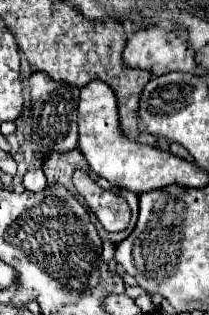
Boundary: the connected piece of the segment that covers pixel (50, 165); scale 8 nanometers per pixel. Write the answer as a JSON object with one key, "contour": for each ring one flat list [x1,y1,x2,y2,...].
{"contour":[[75,147,73,151,67,151,65,155,49,155,49,159,43,163,43,171,47,175,47,183,49,185,65,185,73,191,73,181,71,175,75,171,75,167,81,167,85,171,89,171,89,165,85,163,85,157,81,155,79,147]]}

